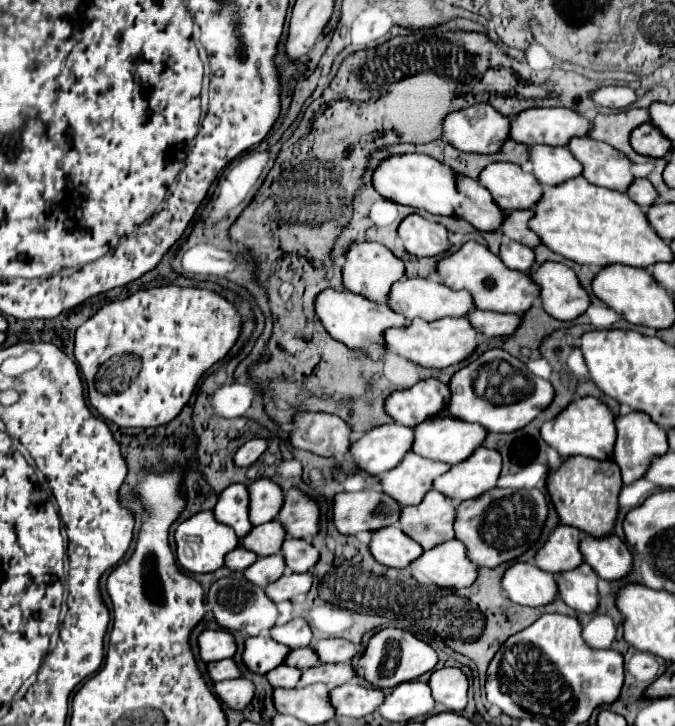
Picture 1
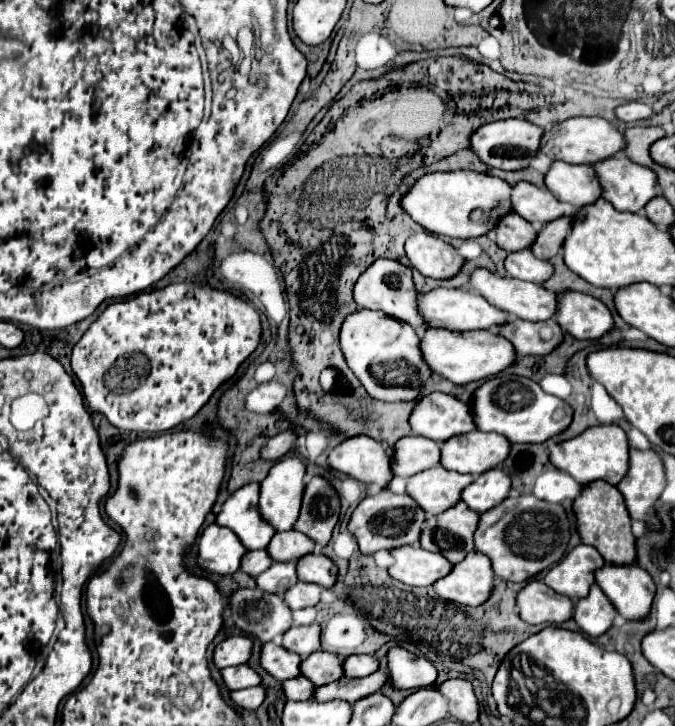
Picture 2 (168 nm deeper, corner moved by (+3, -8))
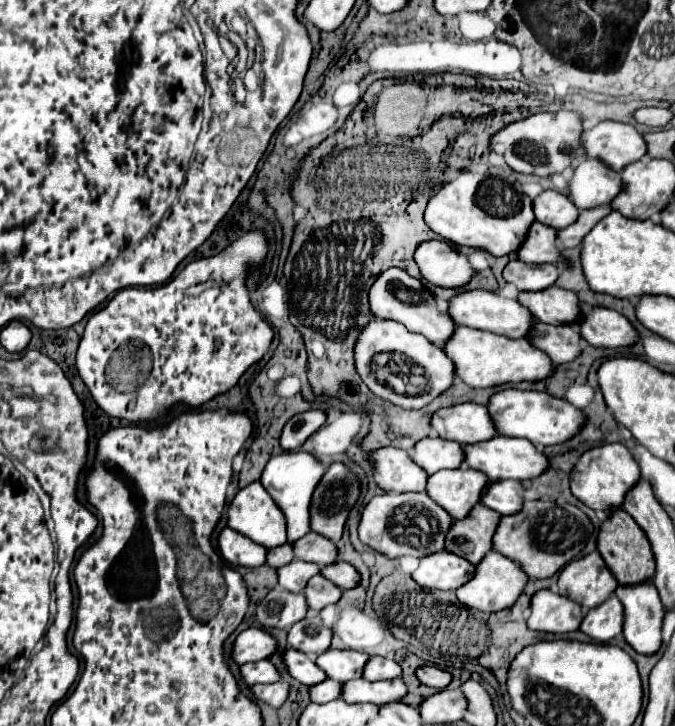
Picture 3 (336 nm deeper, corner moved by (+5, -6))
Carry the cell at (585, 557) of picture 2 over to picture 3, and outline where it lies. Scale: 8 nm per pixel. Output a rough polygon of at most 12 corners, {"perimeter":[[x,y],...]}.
{"perimeter":[[599,552],[569,562],[559,594],[585,612],[617,586]]}

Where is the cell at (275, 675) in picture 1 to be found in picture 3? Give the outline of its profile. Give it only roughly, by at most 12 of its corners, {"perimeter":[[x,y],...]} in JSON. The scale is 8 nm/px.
{"perimeter":[[325,680],[311,686],[311,702],[341,698],[343,684]]}

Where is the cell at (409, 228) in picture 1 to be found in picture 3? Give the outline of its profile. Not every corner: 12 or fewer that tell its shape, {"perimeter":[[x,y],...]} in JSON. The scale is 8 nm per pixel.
{"perimeter":[[441,240],[419,244],[427,282],[463,288],[475,276],[467,256]]}

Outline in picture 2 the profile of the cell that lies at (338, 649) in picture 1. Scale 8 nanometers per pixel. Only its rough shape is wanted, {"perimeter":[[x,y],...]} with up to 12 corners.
{"perimeter":[[369,654],[343,656],[345,676],[369,676],[379,668]]}

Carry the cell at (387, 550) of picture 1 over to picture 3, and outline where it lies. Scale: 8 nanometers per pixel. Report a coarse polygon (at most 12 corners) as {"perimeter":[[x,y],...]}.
{"perimeter":[[451,552],[421,558],[413,580],[457,590],[475,566]]}

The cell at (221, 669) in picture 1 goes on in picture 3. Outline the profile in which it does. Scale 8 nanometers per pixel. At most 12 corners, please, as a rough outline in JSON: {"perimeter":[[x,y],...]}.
{"perimeter":[[269,660],[243,664],[241,674],[249,686],[281,680]]}

